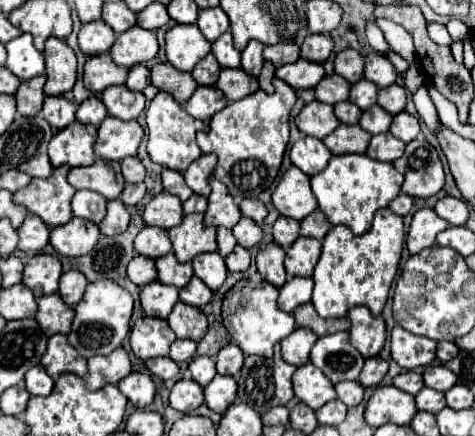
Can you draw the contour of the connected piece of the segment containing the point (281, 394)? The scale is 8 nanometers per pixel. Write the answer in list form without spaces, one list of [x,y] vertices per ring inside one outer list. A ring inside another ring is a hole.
[[[280,344],[274,346],[274,356],[272,358],[260,358],[260,356],[246,356],[244,366],[240,370],[238,376],[238,400],[248,404],[250,408],[254,408],[254,412],[264,414],[274,406],[286,406],[292,398],[292,374],[294,374],[294,366],[286,364],[280,356]]]

